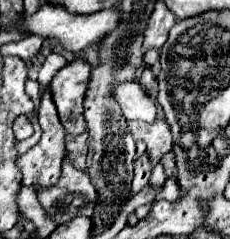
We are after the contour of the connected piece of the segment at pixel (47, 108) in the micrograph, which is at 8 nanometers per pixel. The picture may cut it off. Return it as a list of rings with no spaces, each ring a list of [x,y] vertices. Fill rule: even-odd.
[[[50,88],[42,94],[42,104],[38,110],[38,122],[44,130],[42,140],[18,158],[22,166],[22,184],[38,188],[52,188],[60,178],[60,164],[64,158],[64,136],[66,130],[58,120],[56,104],[52,100]]]

